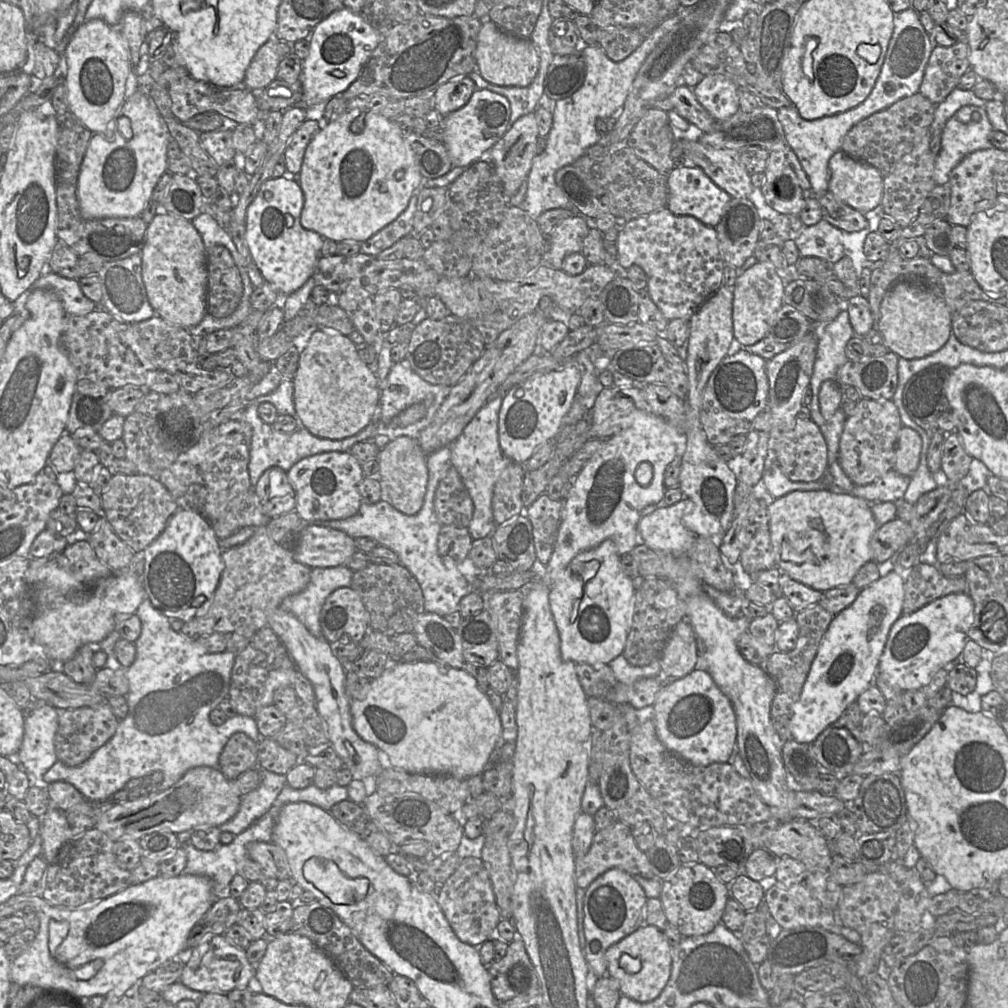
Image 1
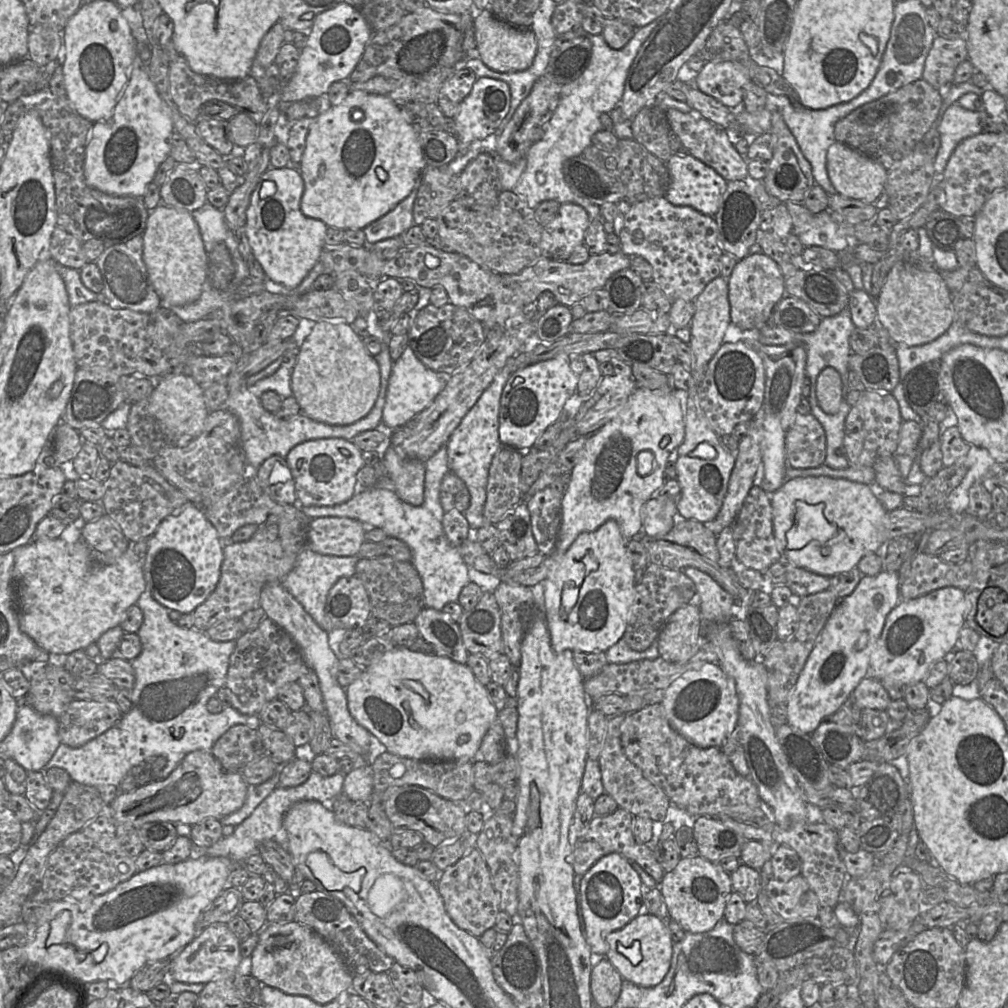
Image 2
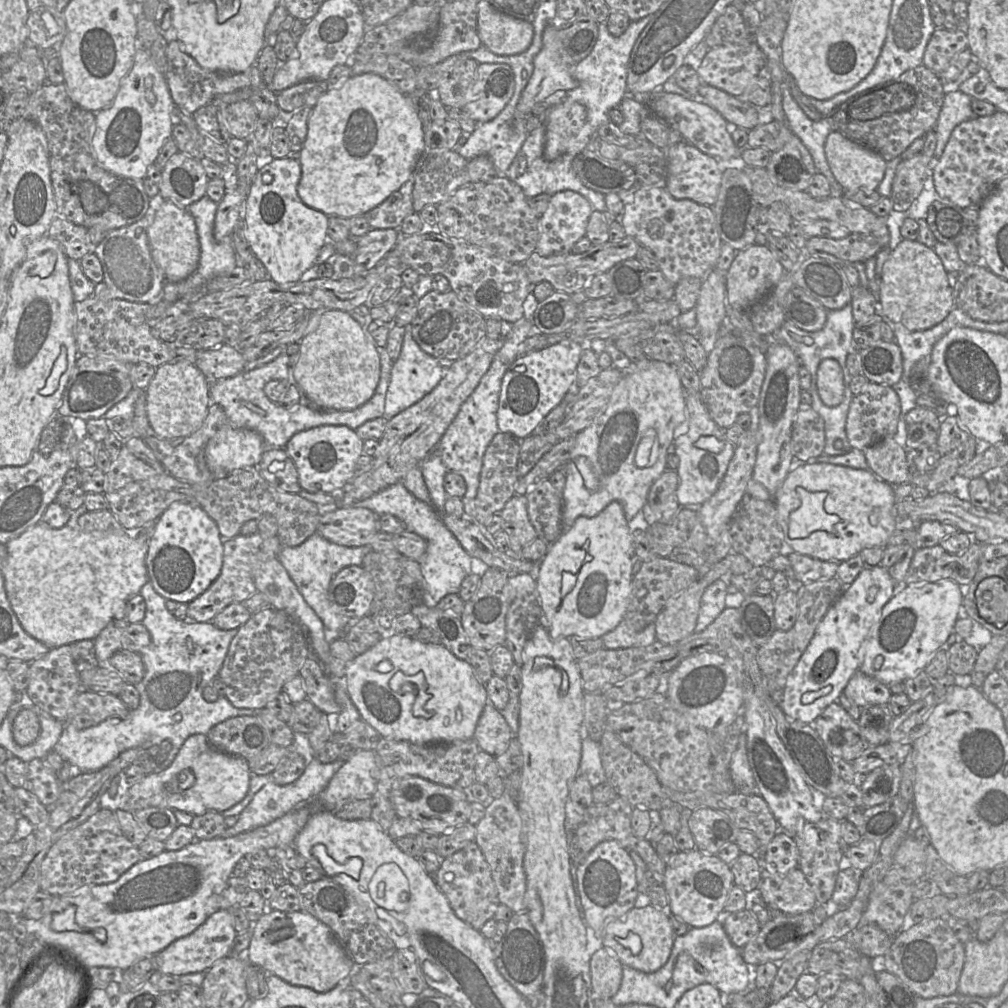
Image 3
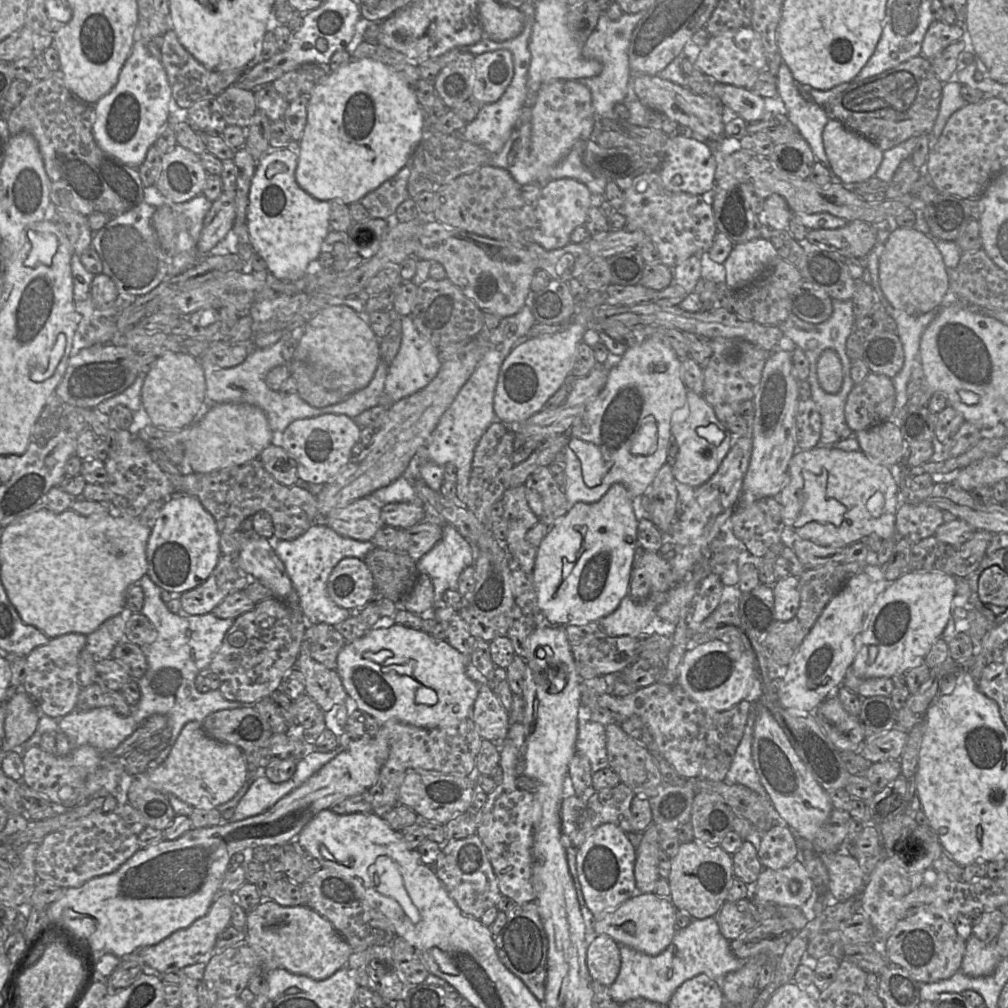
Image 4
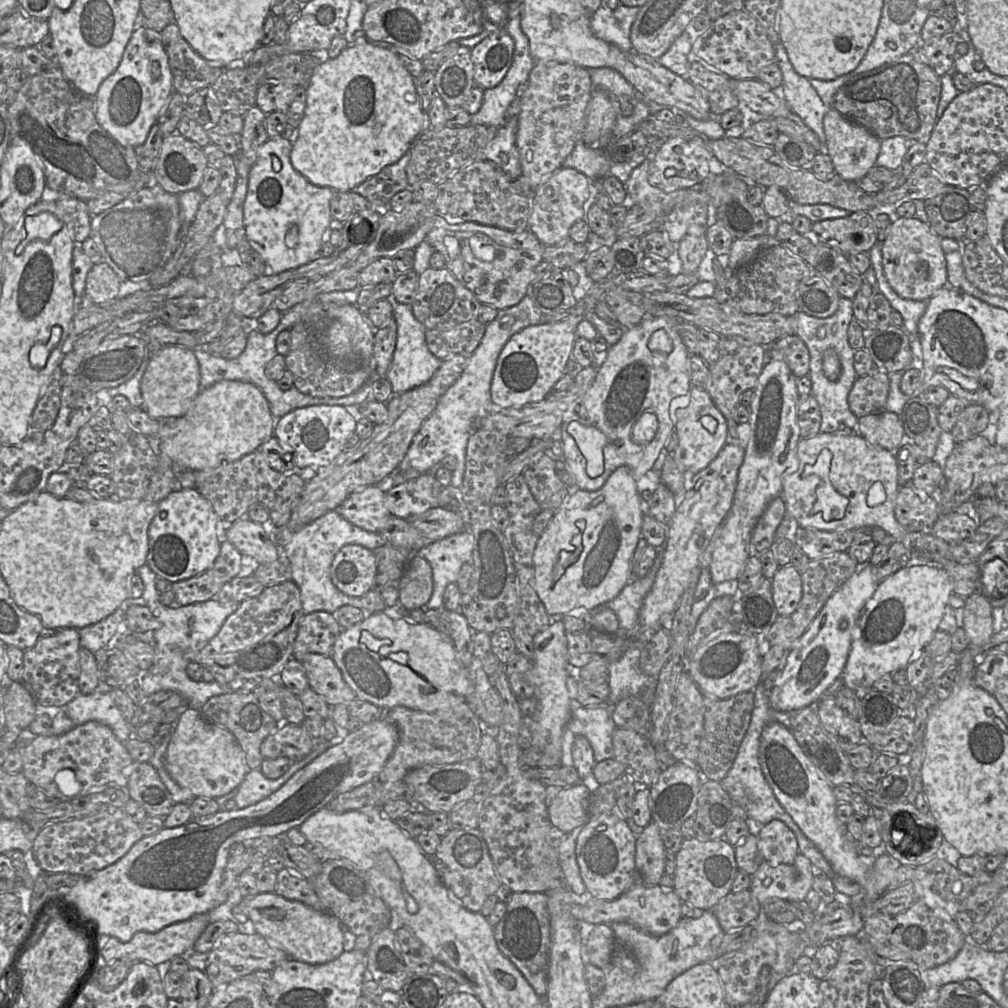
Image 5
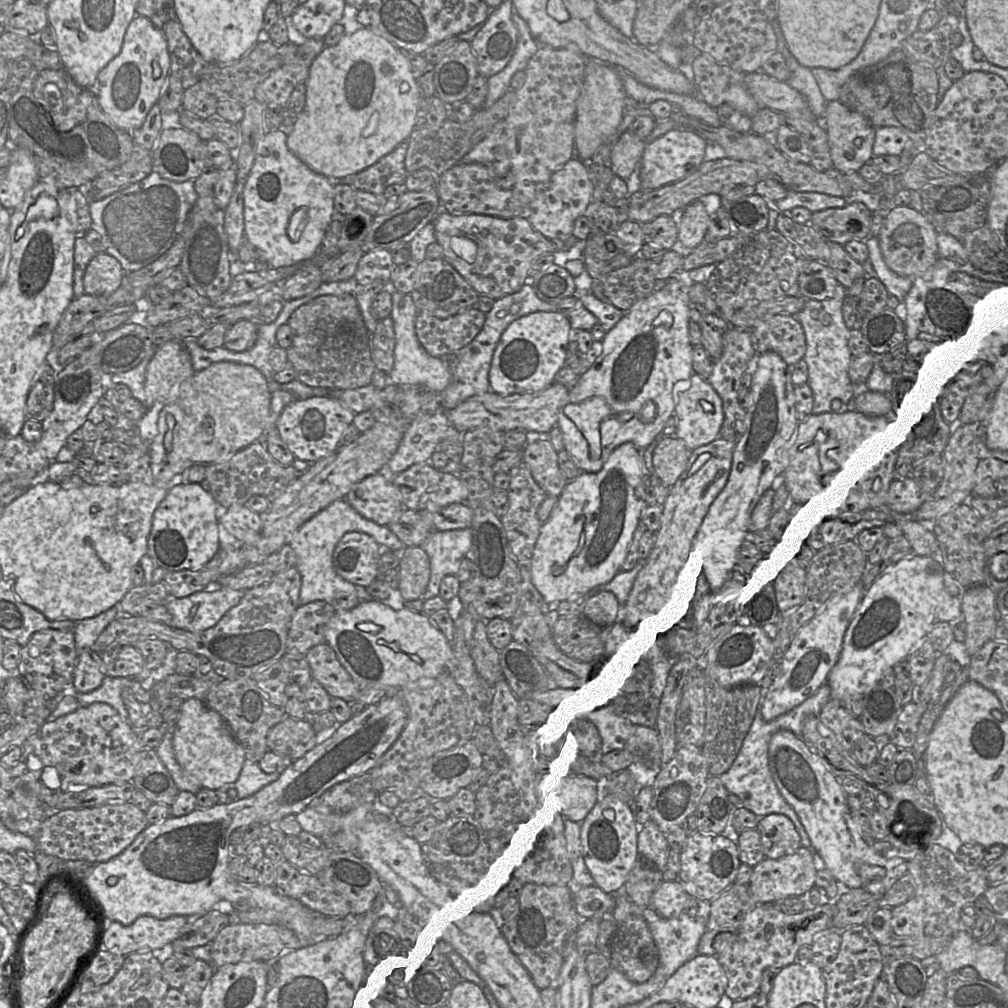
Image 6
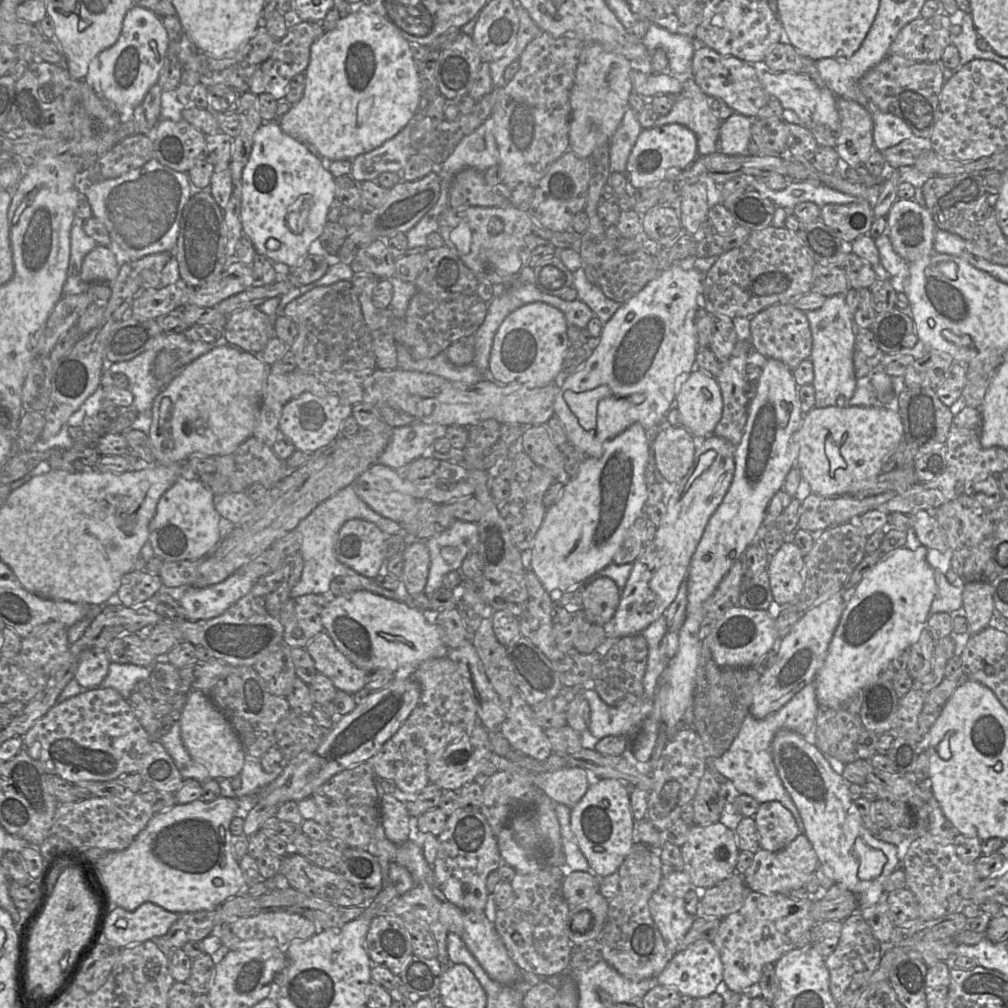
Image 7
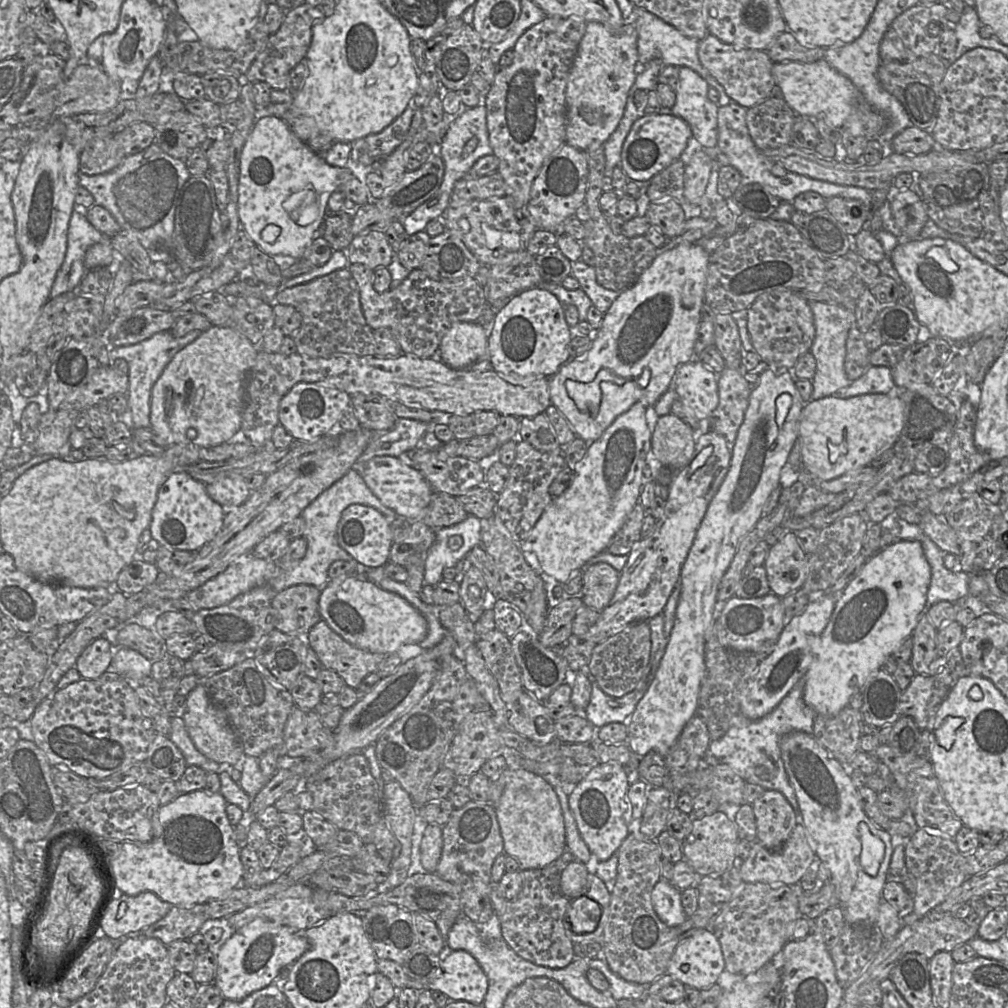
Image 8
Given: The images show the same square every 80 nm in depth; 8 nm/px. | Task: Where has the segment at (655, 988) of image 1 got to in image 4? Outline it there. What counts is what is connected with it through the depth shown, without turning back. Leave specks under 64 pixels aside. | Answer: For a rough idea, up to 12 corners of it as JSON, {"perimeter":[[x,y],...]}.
{"perimeter":[[654,892],[595,920],[597,934],[655,956],[674,937],[677,909]]}

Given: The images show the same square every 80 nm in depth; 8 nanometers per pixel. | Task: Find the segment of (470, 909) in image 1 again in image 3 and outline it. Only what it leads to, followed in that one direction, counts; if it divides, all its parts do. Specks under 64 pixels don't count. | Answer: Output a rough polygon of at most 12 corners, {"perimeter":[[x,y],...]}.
{"perimeter":[[475,841],[434,879],[456,916],[480,931],[500,900]]}

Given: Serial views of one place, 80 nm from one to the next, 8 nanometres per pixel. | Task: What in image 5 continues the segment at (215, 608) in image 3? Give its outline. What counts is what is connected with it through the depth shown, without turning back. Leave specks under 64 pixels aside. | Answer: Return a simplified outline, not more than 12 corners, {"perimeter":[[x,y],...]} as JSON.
{"perimeter":[[227,539],[207,571],[171,584],[177,605],[214,598],[242,573]]}

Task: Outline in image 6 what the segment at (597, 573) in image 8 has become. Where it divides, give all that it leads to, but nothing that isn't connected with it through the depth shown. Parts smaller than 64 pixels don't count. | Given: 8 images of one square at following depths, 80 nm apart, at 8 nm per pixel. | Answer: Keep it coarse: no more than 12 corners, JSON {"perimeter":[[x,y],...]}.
{"perimeter":[[595,589],[584,615],[597,626],[617,622],[620,609],[614,593]]}

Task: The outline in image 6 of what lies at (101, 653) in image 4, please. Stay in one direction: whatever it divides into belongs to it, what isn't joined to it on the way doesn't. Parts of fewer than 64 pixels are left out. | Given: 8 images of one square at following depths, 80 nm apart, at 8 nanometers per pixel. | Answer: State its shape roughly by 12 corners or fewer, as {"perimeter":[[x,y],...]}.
{"perimeter":[[120,603],[75,623],[77,650],[92,648],[101,632],[122,613]]}

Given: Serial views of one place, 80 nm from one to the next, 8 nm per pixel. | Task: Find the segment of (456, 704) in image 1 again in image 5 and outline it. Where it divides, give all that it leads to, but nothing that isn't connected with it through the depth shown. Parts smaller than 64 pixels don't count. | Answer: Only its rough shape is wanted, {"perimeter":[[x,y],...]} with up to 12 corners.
{"perimeter":[[383,611],[332,658],[356,698],[434,713],[474,690],[434,627]]}

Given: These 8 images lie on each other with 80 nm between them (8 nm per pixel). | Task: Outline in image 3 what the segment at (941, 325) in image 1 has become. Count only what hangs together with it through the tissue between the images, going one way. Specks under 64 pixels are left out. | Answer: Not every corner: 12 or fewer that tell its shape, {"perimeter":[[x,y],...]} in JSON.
{"perimeter":[[902,239],[883,265],[876,312],[914,332],[954,307],[934,249]]}

